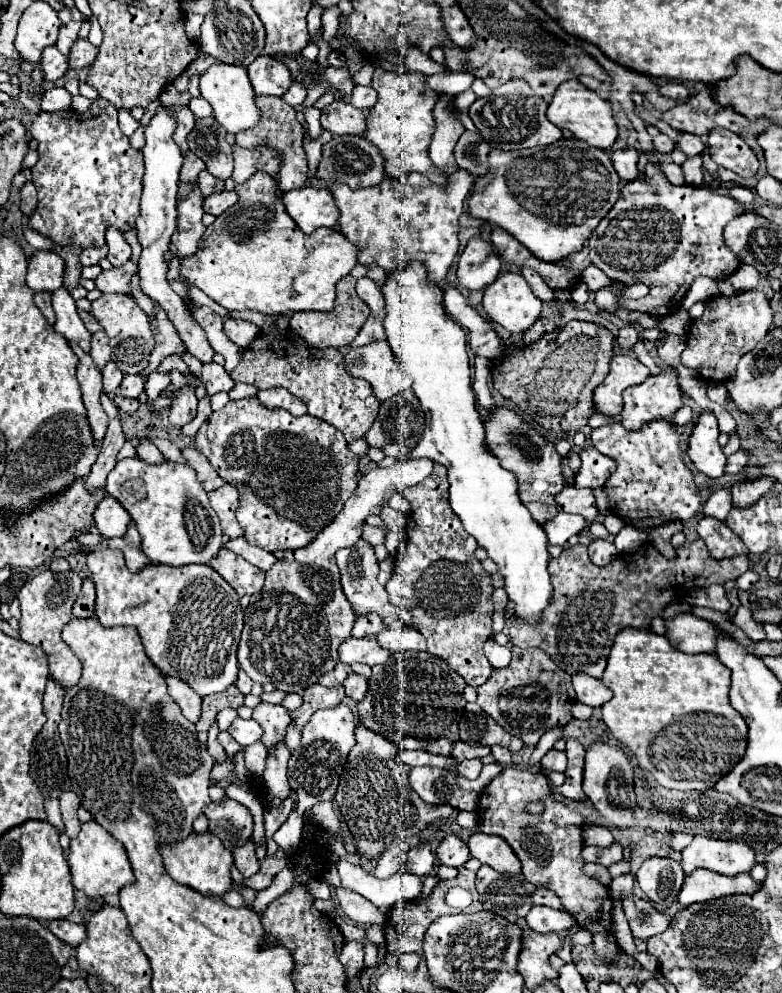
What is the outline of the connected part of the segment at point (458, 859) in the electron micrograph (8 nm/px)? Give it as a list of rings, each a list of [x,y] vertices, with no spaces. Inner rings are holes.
[[[448,834],[436,848],[436,858],[440,864],[446,866],[454,866],[460,868],[468,858],[470,858],[470,850],[466,846],[464,840],[460,840],[456,834]]]

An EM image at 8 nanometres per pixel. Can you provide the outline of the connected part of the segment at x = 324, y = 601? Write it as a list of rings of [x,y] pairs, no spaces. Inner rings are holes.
[[[418,458],[418,460],[398,460],[390,468],[374,468],[368,474],[364,474],[358,482],[354,498],[346,502],[346,506],[338,512],[334,522],[314,538],[306,550],[288,550],[268,572],[266,582],[258,594],[252,596],[246,614],[244,614],[244,630],[242,640],[238,646],[238,662],[248,672],[248,676],[254,682],[260,684],[272,684],[274,688],[282,692],[304,692],[308,686],[316,684],[318,678],[326,672],[330,672],[338,664],[338,646],[352,636],[354,626],[354,612],[350,608],[350,602],[346,602],[346,596],[340,588],[340,570],[336,566],[334,554],[340,548],[352,548],[362,538],[362,528],[366,524],[366,518],[370,514],[380,514],[382,506],[390,502],[396,490],[406,490],[424,478],[434,470],[434,460],[430,458]]]

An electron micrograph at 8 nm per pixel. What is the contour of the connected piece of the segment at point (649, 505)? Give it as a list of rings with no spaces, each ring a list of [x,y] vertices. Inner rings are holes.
[[[666,418],[650,420],[638,430],[626,430],[620,420],[594,428],[590,434],[592,446],[618,466],[606,480],[604,492],[608,496],[610,512],[624,524],[634,528],[656,528],[670,520],[686,522],[694,518],[702,506],[700,488],[694,484],[694,474],[684,462],[682,434],[676,424]]]

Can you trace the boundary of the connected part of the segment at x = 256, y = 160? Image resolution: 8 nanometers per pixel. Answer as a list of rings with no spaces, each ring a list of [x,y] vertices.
[[[236,144],[234,148],[234,182],[244,182],[248,180],[256,170],[268,172],[270,176],[276,176],[278,172],[278,154],[268,150],[268,148],[256,148],[256,150],[246,150],[246,148],[238,148]]]

